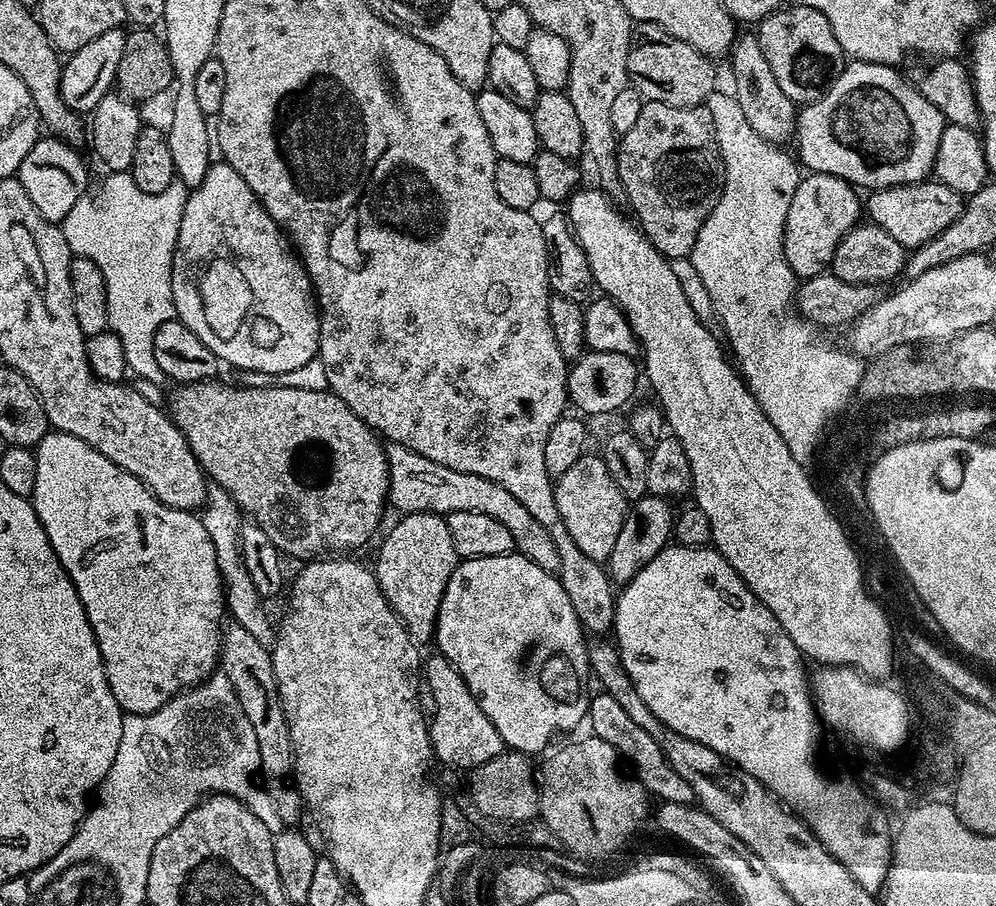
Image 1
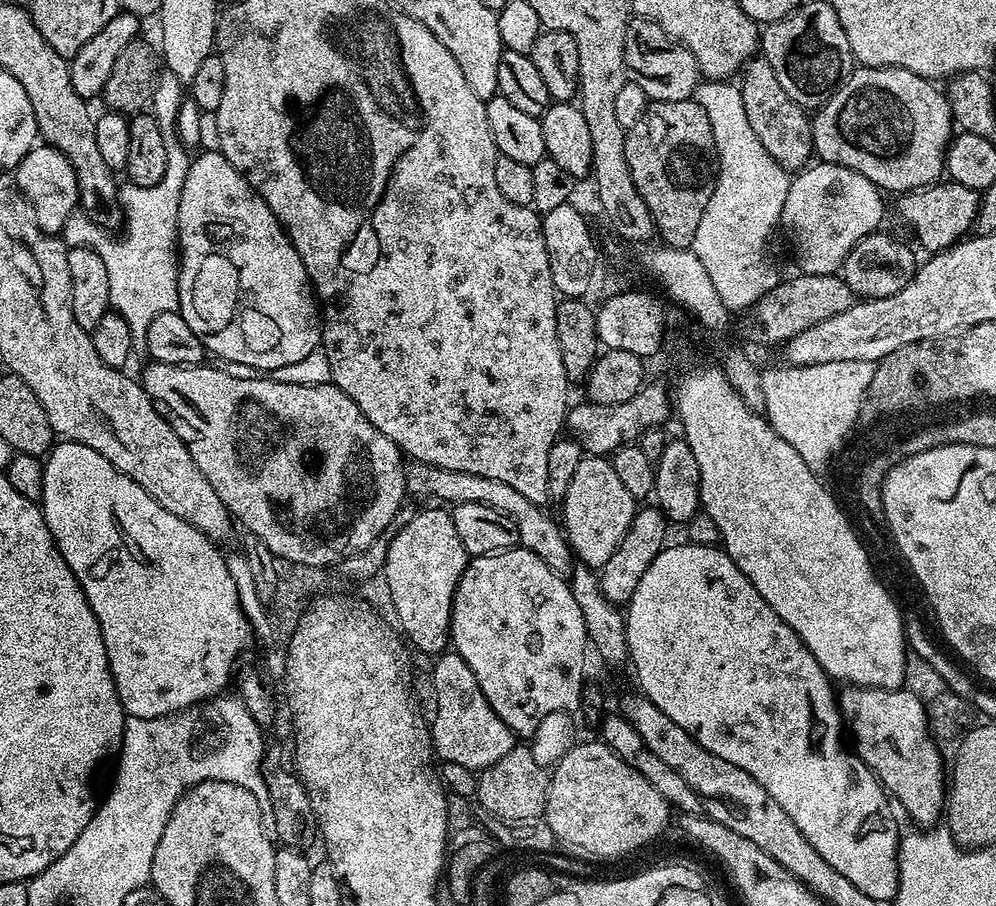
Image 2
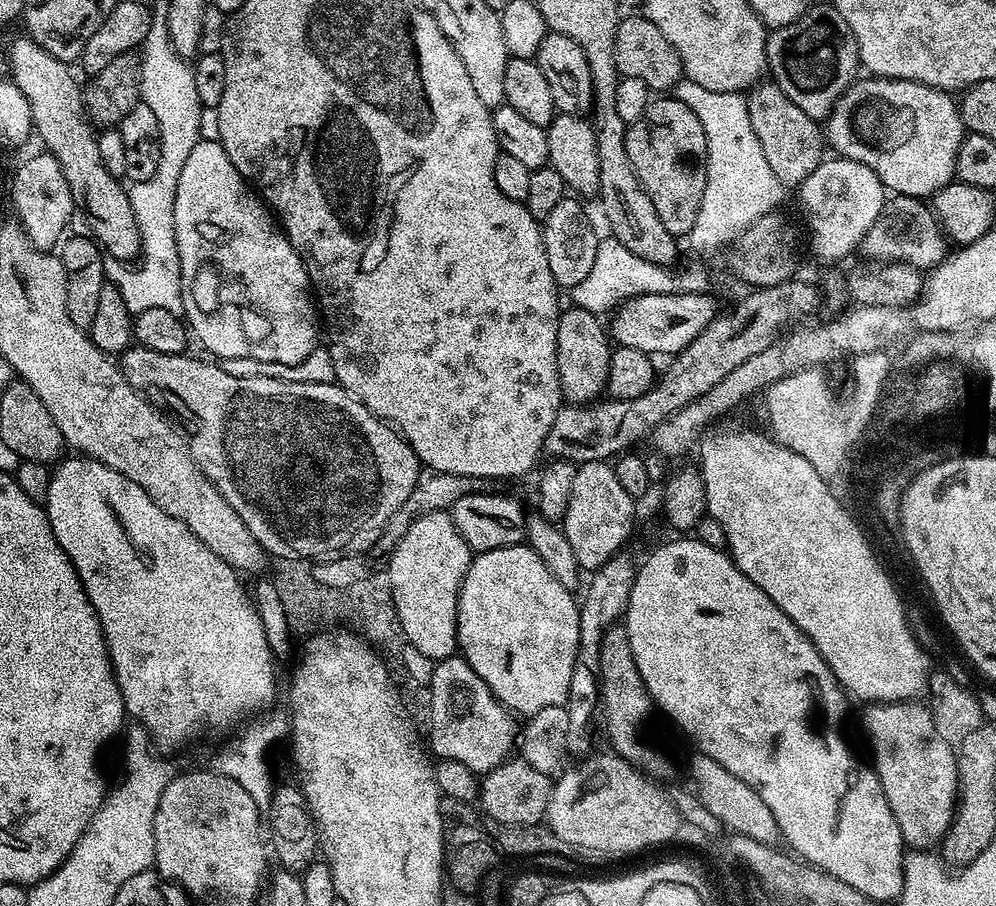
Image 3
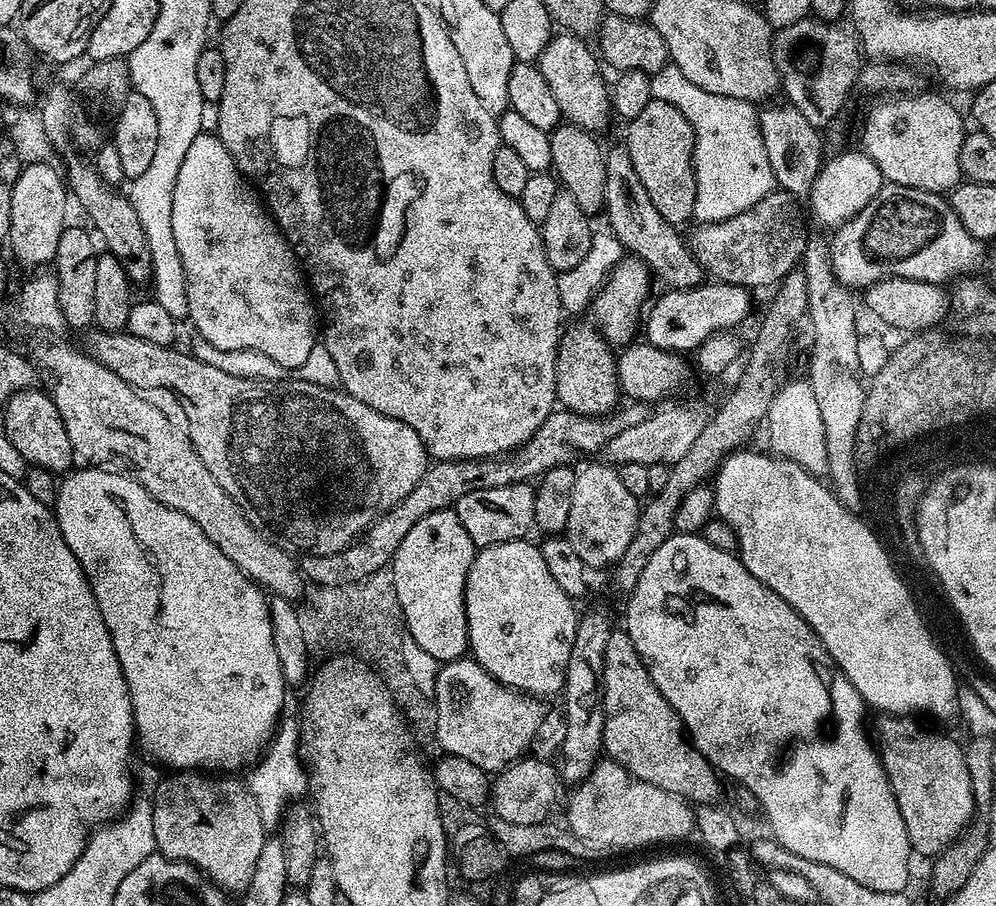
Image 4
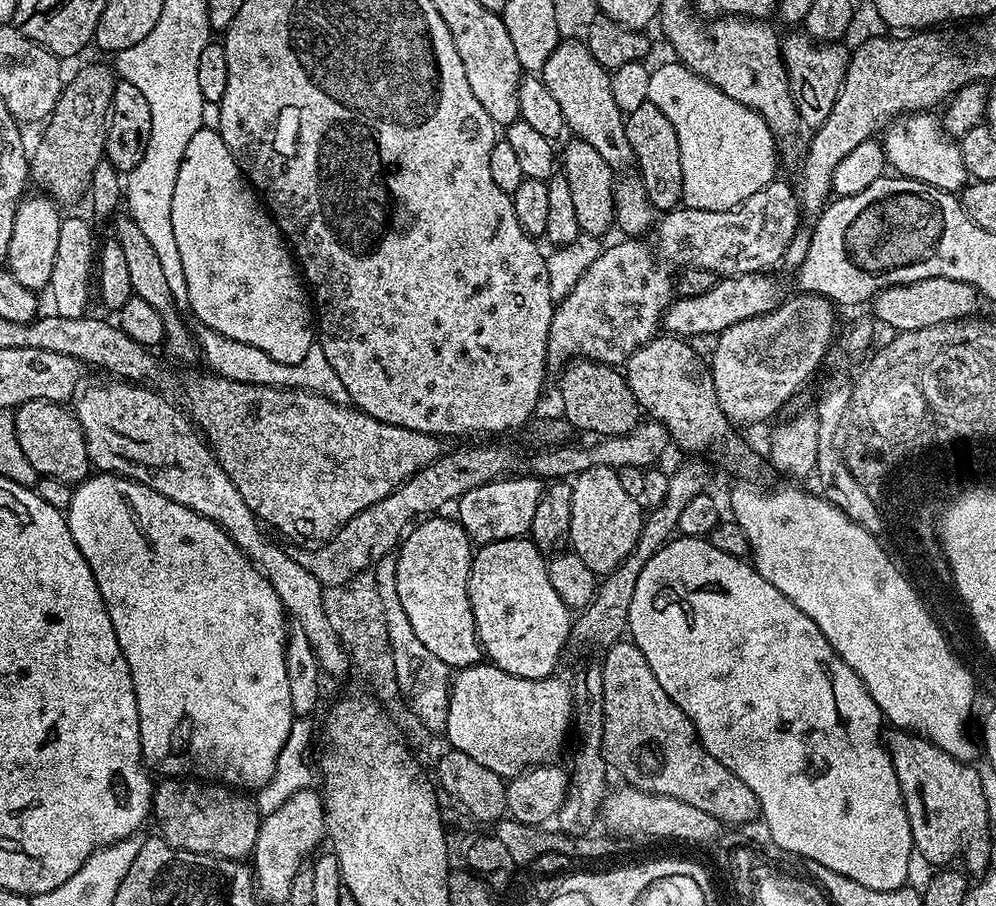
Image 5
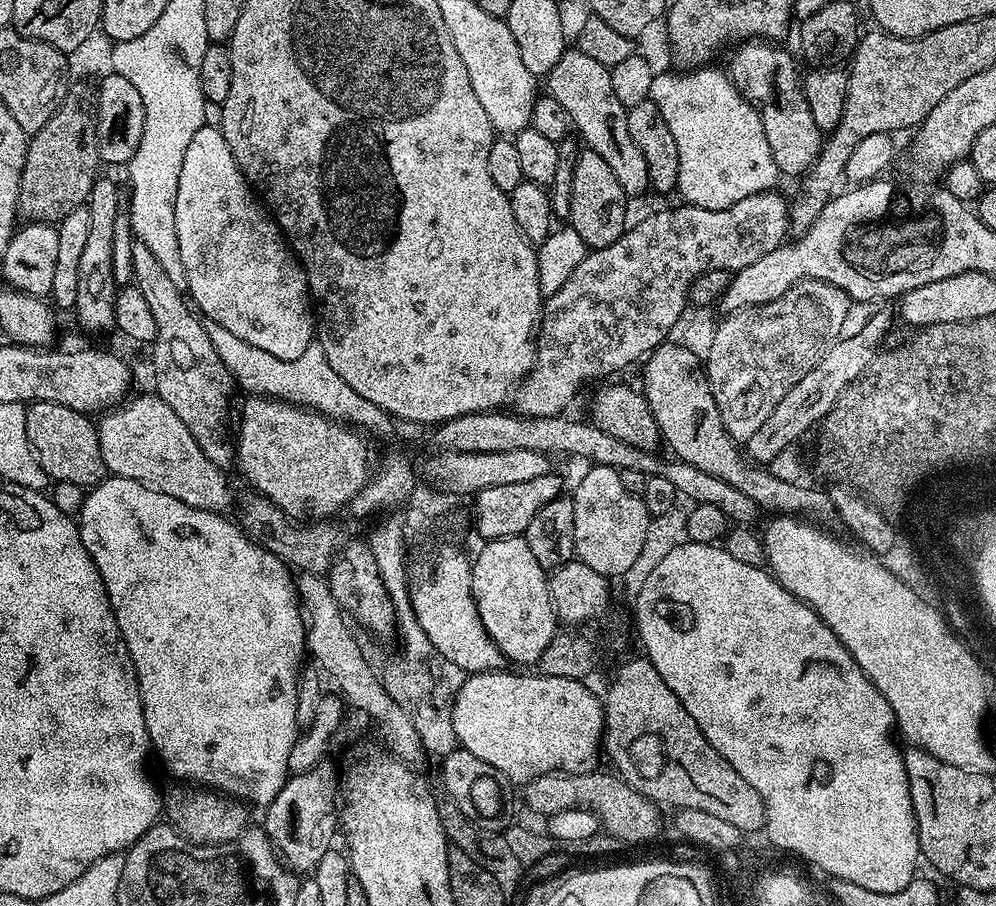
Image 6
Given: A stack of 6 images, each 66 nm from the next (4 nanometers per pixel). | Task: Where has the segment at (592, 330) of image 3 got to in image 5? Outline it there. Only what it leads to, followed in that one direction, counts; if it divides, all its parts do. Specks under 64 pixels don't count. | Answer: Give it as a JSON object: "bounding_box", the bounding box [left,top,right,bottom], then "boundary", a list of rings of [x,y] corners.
{"bounding_box":[560,358,642,438],"boundary":[[[581,358],[571,361],[561,372],[564,372],[560,376],[560,404],[564,407],[562,416],[577,433],[593,432],[596,438],[621,436],[642,423],[640,403],[634,398],[634,390],[630,390],[627,375],[619,367]]]}

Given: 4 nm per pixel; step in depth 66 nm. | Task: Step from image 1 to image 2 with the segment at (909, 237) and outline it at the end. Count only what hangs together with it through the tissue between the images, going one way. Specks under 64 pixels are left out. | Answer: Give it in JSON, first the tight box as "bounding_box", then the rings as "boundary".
{"bounding_box":[895,179,980,254],"boundary":[[[950,179],[897,195],[895,200],[896,212],[900,215],[901,222],[916,235],[917,242],[928,254],[950,248],[965,239],[973,231],[976,210],[980,206],[980,196],[977,192]]]}

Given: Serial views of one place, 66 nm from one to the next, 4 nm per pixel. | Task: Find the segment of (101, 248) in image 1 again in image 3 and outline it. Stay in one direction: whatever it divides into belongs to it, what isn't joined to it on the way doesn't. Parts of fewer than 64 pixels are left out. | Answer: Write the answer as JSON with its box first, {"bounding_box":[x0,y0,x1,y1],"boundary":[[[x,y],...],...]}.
{"bounding_box":[115,19,202,314],"boundary":[[[153,19],[148,36],[144,39],[139,78],[141,101],[150,106],[150,110],[154,110],[154,115],[160,119],[162,158],[158,158],[158,170],[154,170],[154,178],[146,178],[146,182],[138,182],[128,188],[130,206],[134,206],[134,218],[142,234],[138,257],[140,268],[133,270],[129,280],[117,279],[115,285],[122,294],[122,302],[126,302],[134,314],[146,310],[170,310],[180,314],[183,313],[184,303],[180,259],[174,238],[174,194],[178,190],[182,166],[186,166],[186,157],[202,139],[202,105],[194,86],[192,64],[174,50],[168,37],[167,23],[163,19]]]}

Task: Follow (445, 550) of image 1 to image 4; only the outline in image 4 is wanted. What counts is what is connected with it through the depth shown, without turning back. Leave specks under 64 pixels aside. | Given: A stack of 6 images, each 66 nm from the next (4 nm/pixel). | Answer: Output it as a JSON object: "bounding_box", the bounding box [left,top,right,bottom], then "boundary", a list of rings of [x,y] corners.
{"bounding_box":[390,508,477,664],"boundary":[[[451,508],[435,511],[416,522],[392,558],[390,571],[399,606],[403,611],[405,629],[416,644],[440,664],[461,659],[469,649],[464,602],[465,582],[477,551],[473,540],[458,522],[455,509]]]}

